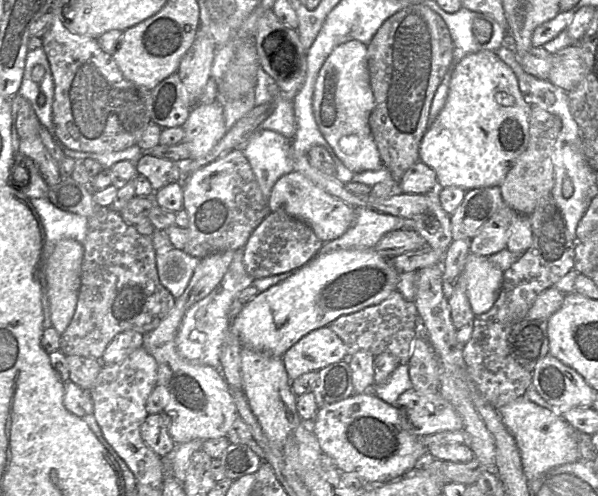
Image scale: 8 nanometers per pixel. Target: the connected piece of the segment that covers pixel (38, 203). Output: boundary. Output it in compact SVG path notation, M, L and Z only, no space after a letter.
M30 198L43 230L42 256L45 261L62 239L83 243L88 232L88 218L53 205L48 198Z

